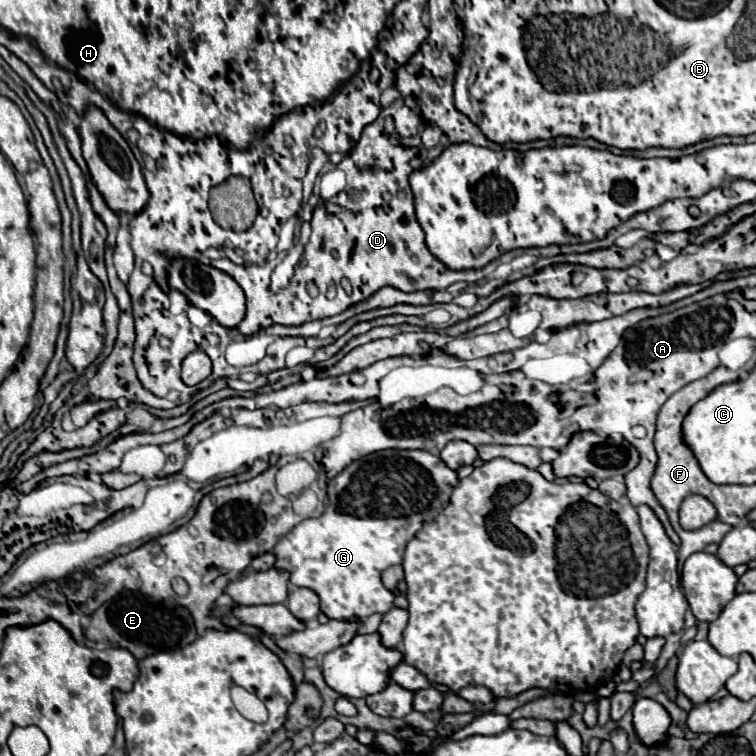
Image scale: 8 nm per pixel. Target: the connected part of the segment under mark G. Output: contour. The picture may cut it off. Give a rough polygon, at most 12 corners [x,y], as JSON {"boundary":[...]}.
{"boundary":[[386,449],[328,483],[274,567],[328,619],[394,607],[382,571],[458,473]]}

